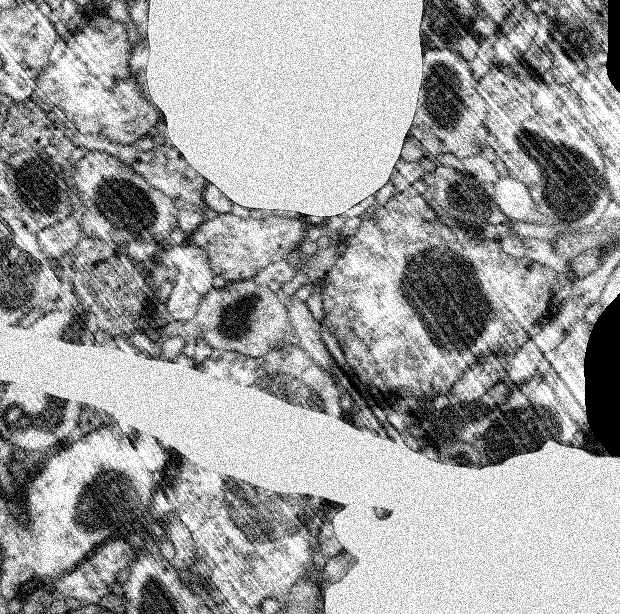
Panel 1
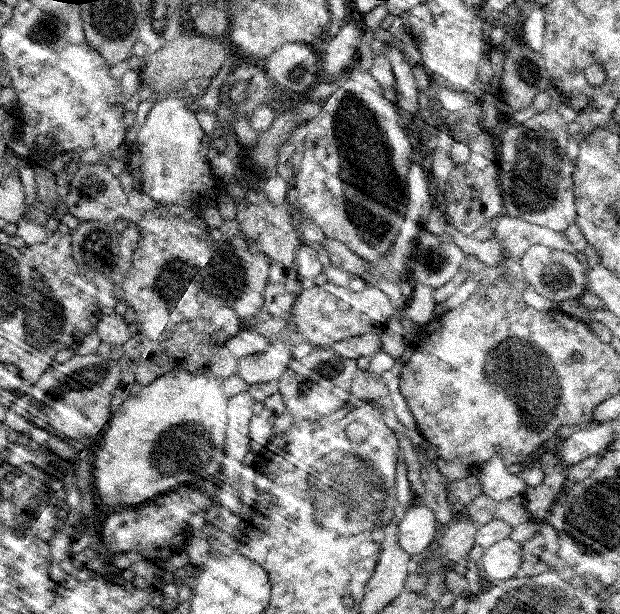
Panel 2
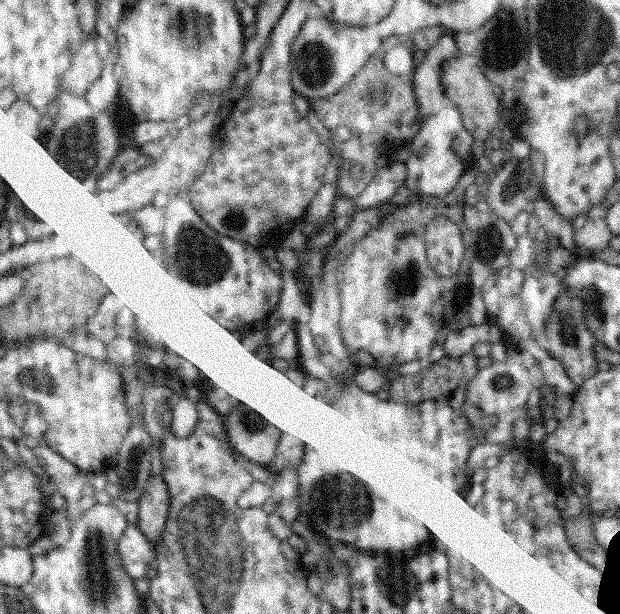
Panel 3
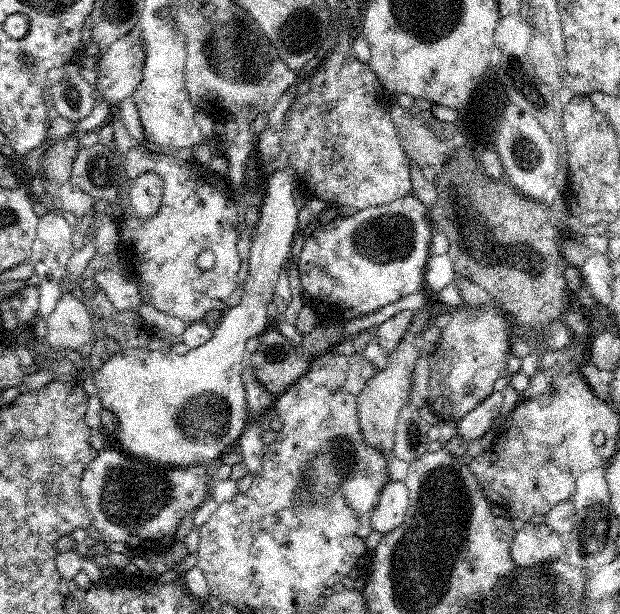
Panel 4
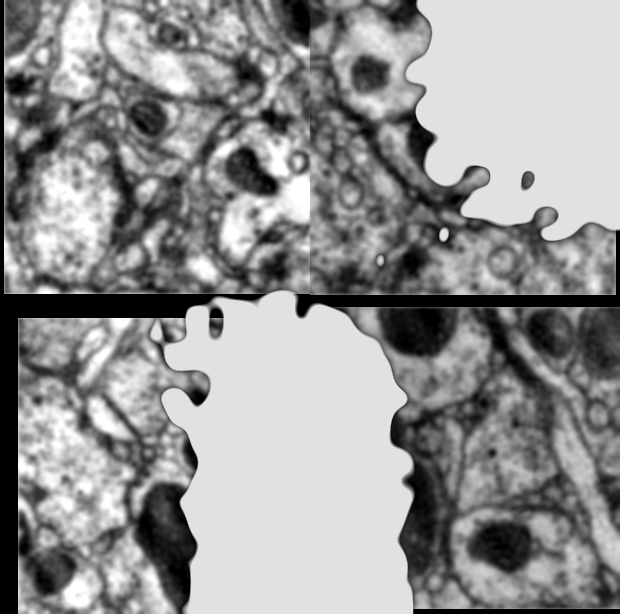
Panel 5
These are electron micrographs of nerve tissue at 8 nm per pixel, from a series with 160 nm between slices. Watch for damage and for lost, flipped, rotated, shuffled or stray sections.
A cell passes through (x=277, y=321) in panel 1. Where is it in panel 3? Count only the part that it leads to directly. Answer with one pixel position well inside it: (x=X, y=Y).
(x=250, y=428)

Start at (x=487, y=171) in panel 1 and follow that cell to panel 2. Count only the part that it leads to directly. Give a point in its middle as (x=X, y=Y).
(x=517, y=236)

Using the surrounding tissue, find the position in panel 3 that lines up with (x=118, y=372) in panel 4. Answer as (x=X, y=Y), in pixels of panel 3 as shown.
(x=449, y=428)

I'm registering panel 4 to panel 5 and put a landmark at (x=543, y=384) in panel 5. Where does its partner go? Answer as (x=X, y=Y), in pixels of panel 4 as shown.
(x=318, y=92)

